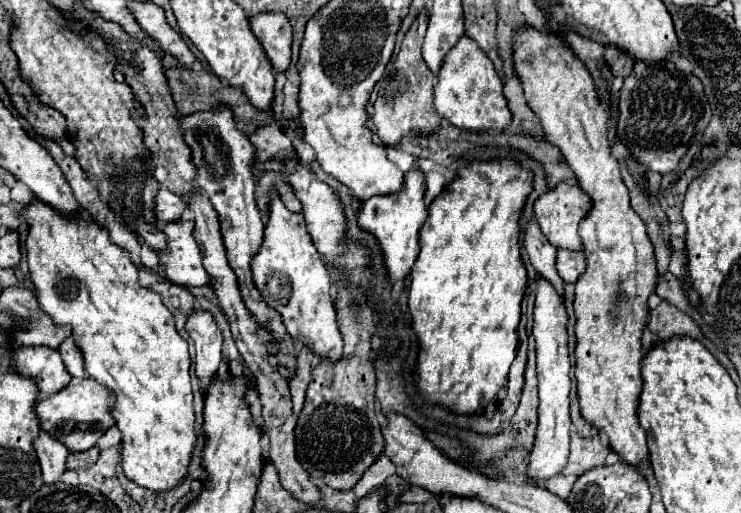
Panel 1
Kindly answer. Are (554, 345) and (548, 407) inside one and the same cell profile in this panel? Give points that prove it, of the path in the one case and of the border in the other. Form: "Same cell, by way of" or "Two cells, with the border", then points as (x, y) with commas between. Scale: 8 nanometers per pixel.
Same cell, by way of (549, 376)

